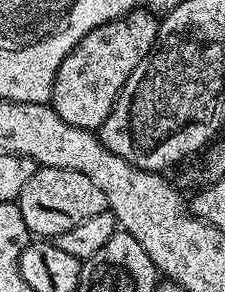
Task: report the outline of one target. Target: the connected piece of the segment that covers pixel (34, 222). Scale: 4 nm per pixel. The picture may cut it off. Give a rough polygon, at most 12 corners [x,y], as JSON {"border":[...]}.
{"border":[[35,167],[16,203],[38,238],[107,211],[80,170]]}

